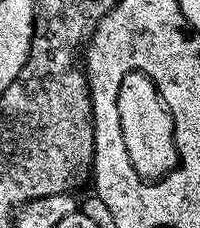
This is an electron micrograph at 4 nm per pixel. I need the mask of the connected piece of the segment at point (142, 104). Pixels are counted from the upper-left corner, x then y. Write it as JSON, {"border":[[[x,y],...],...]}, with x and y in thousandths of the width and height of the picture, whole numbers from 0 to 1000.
{"border":[[[645,316],[615,338],[585,404],[585,496],[635,645],[645,724],[690,776],[770,794],[820,776],[885,719],[885,649],[870,627],[870,548],[850,496],[805,443],[770,364],[725,320]]]}

